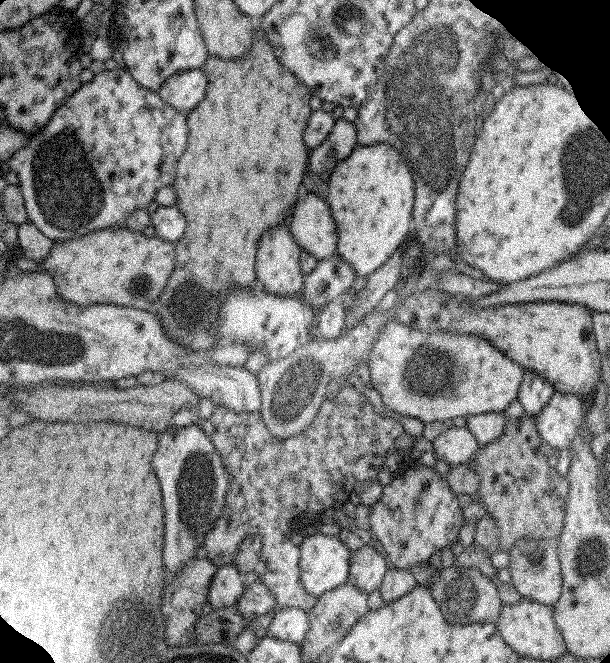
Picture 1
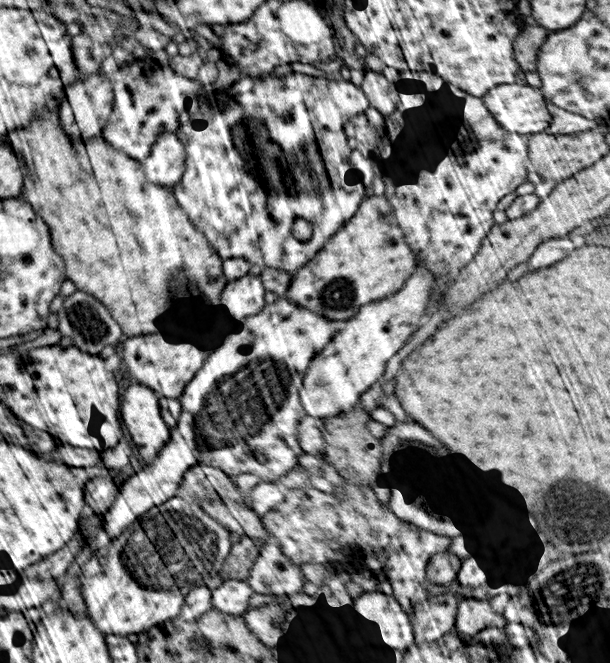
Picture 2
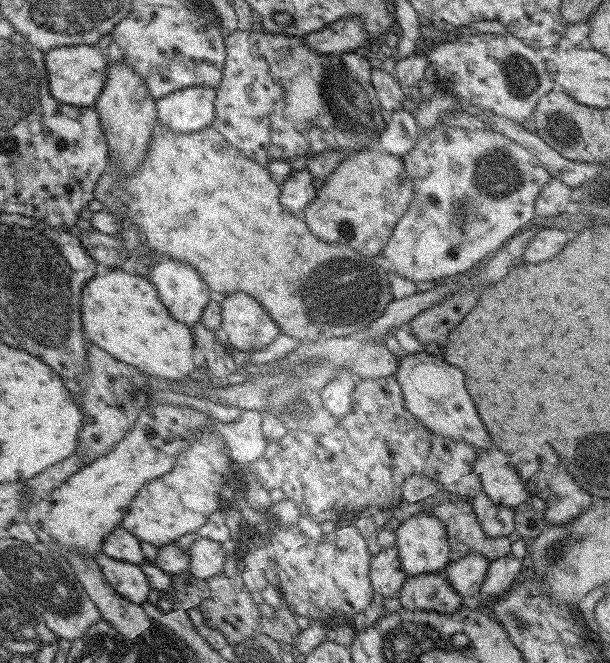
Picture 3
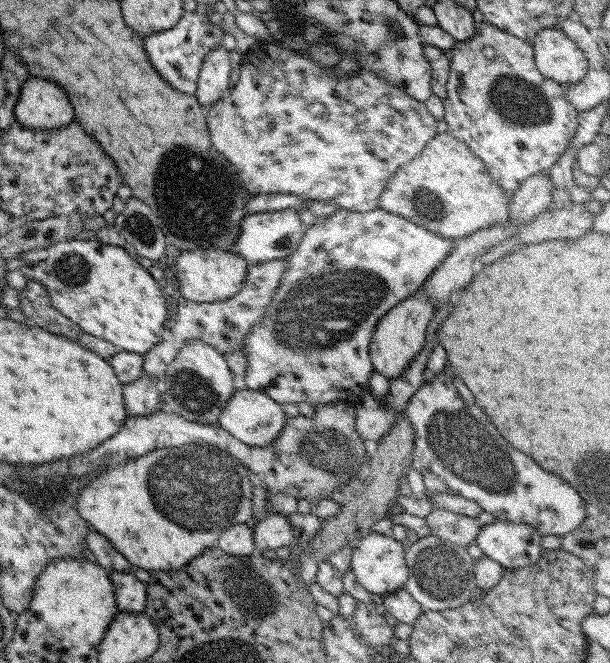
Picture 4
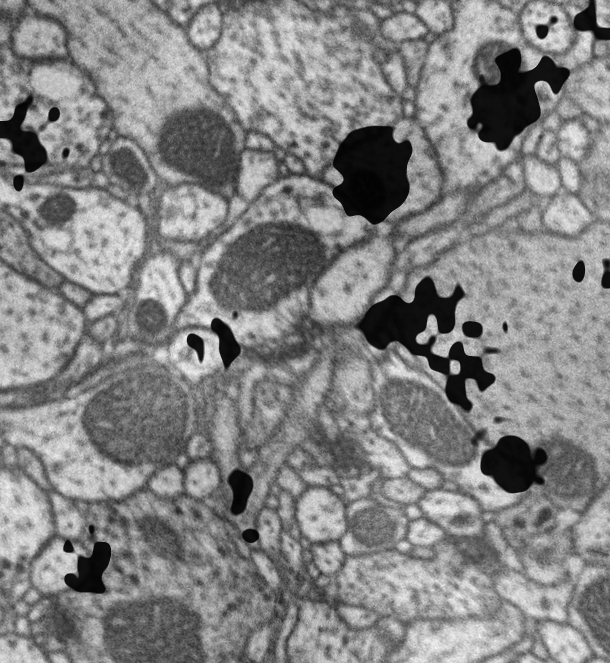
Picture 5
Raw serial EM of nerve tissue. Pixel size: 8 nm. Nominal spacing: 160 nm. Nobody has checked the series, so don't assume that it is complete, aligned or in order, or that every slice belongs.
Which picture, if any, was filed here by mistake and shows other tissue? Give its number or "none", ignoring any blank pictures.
none

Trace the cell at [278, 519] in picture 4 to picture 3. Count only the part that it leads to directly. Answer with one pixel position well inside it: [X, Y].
[207, 559]

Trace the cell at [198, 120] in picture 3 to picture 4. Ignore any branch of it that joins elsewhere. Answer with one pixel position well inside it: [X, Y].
[213, 81]

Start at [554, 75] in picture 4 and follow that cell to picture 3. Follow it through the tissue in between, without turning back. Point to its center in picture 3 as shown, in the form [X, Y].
[592, 79]

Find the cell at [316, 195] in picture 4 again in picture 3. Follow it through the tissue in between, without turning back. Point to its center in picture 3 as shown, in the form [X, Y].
[276, 94]

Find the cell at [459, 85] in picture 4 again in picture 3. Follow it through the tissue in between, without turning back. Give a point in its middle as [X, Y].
[497, 73]

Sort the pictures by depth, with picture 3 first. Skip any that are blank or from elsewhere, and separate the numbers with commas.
3, 1, 2, 5, 4

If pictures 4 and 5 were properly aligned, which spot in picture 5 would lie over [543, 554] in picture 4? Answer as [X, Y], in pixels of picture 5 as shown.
[481, 525]

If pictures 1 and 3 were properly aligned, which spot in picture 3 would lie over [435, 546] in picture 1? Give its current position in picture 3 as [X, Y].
[329, 610]

